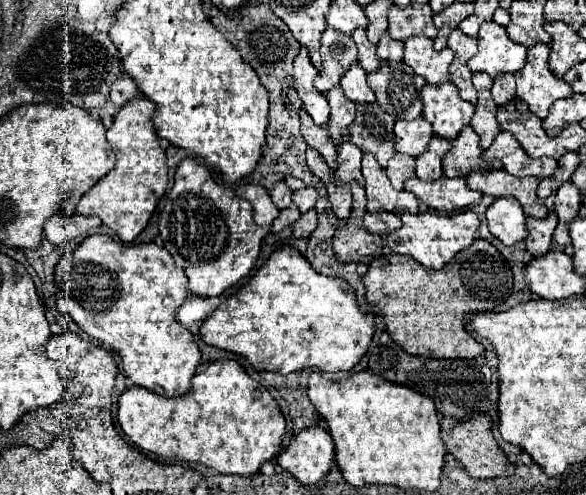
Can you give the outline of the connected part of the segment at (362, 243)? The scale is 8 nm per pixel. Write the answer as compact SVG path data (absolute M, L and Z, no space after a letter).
M354 181L352 187L352 215L342 227L334 233L334 253L342 263L360 263L362 257L376 257L382 253L382 239L376 233L370 233L362 227L362 217L366 213L366 195L364 187Z

